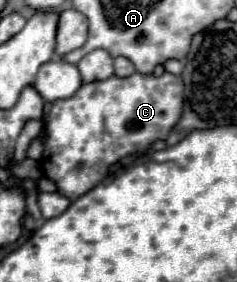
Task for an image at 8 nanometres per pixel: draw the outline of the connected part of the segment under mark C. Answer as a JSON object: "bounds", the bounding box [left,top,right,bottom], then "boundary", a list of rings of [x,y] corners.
{"bounds":[40,73,184,201],"boundary":[[[134,73],[126,79],[112,75],[104,81],[84,83],[70,99],[58,99],[52,103],[44,135],[44,155],[40,159],[44,177],[56,183],[60,195],[68,197],[70,201],[76,201],[80,195],[96,187],[106,177],[108,167],[114,165],[118,159],[132,153],[144,153],[154,141],[166,139],[170,129],[180,119],[182,103],[184,103],[184,83],[180,75],[172,73],[164,73],[160,77]]]}

